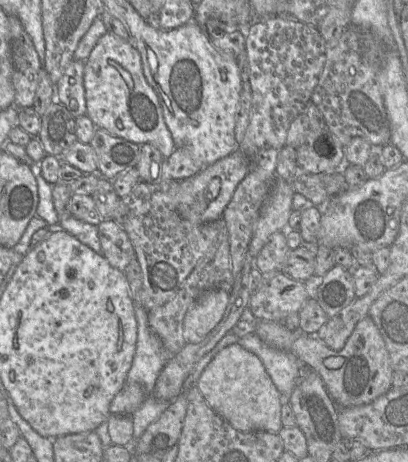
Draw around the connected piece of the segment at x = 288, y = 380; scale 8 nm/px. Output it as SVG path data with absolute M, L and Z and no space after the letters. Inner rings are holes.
M232 332L226 334L216 346L196 364L193 371L185 380L181 393L186 393L190 388L196 386L202 372L212 359L222 349L234 343L252 352L261 360L279 394L288 402L297 384L297 376L302 362L292 352L266 345L256 333L244 337L238 337Z

